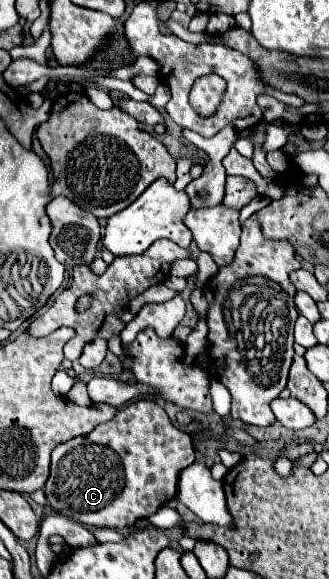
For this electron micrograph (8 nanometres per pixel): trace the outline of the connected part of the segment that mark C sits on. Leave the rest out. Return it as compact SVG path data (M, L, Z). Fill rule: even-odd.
M139 399L117 409L115 417L97 425L89 435L75 437L51 453L51 475L45 485L45 495L53 511L71 517L83 525L129 529L137 519L153 515L165 501L177 493L179 471L195 461L191 437L171 425L163 407L151 399Z

